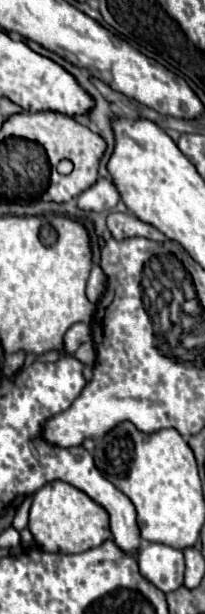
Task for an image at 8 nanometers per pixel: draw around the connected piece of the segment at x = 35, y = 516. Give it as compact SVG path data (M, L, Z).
M52 481L34 493L28 529L32 531L38 547L48 553L84 553L112 537L106 509L92 501L84 491L64 481Z

